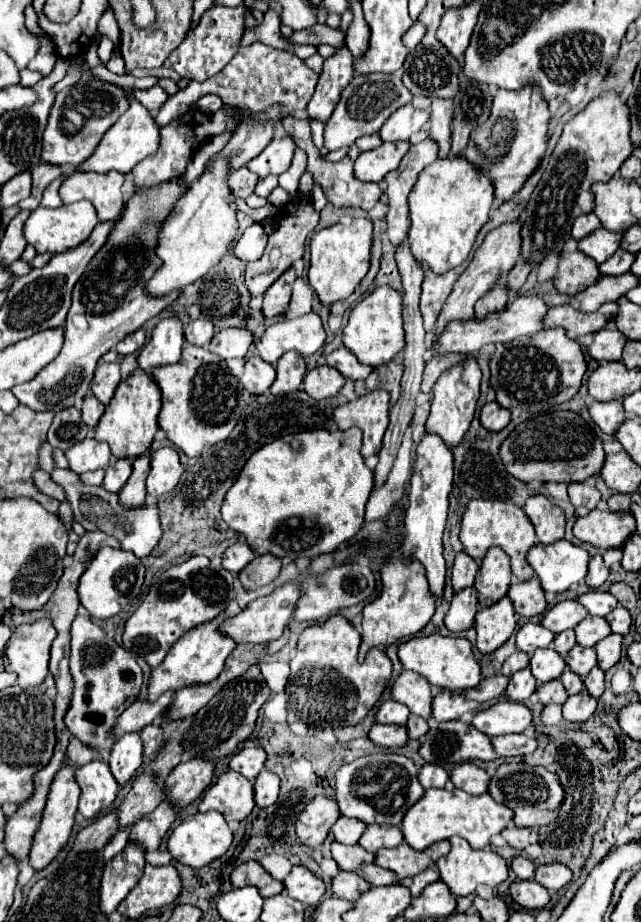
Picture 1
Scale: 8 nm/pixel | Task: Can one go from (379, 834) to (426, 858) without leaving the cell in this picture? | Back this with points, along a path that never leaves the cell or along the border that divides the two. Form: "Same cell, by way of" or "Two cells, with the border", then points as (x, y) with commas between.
Two cells, with the border (375, 854), (377, 854), (381, 849), (395, 848), (404, 842)

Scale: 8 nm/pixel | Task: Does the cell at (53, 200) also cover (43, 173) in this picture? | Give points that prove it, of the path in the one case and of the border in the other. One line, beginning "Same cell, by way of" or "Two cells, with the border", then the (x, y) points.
Two cells, with the border (40, 206), (40, 202), (43, 193), (45, 192), (45, 189), (53, 181), (55, 181), (55, 179), (62, 177), (63, 173), (66, 170)

